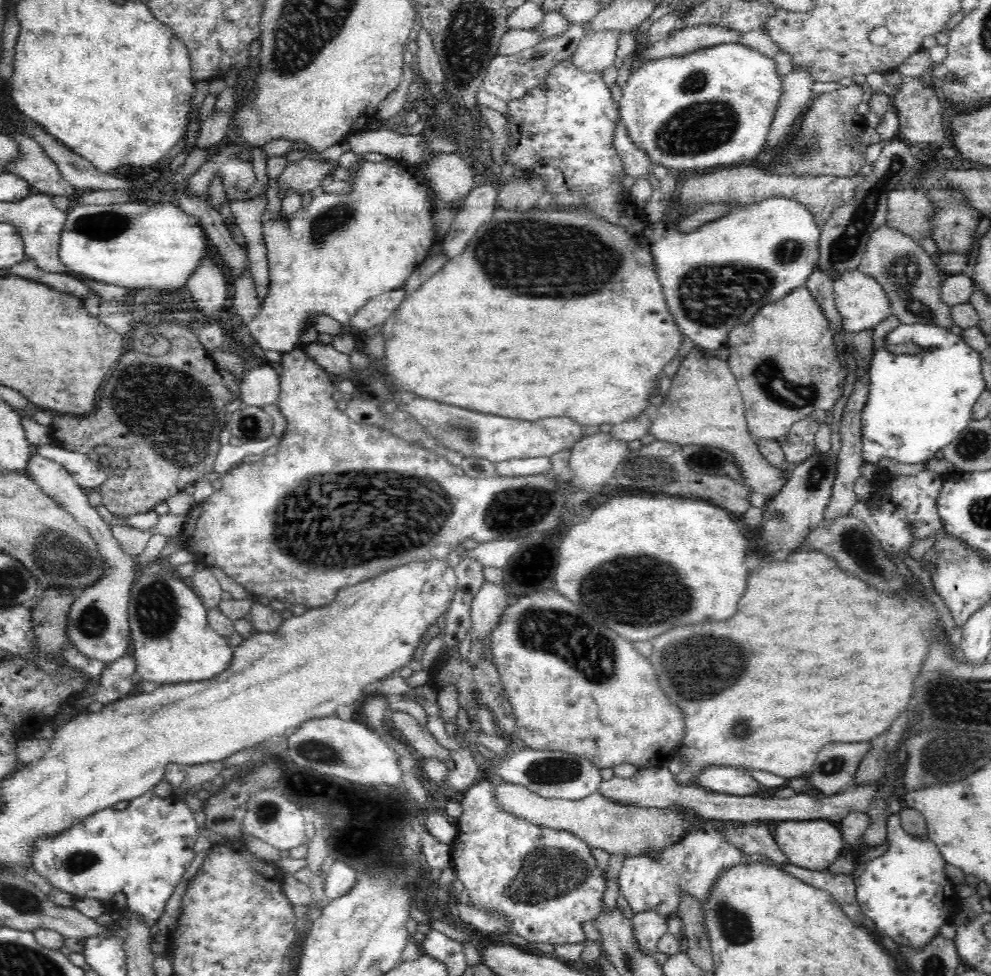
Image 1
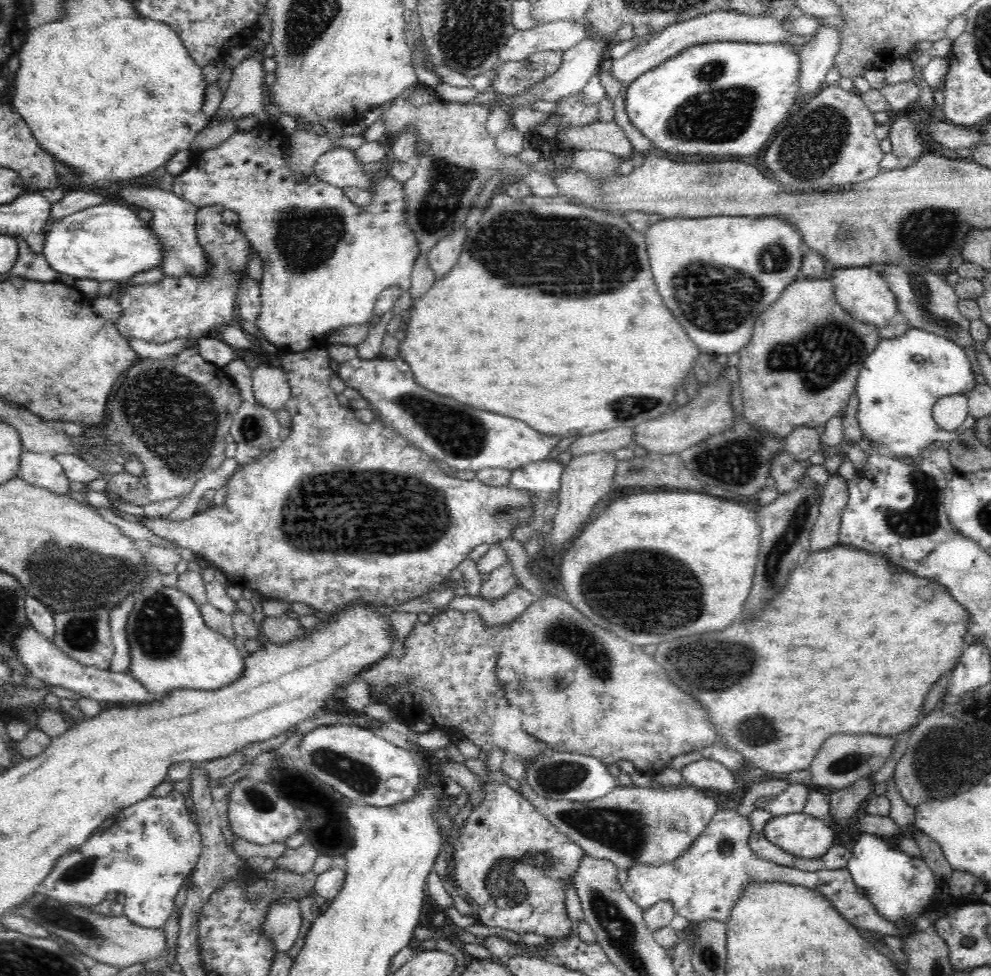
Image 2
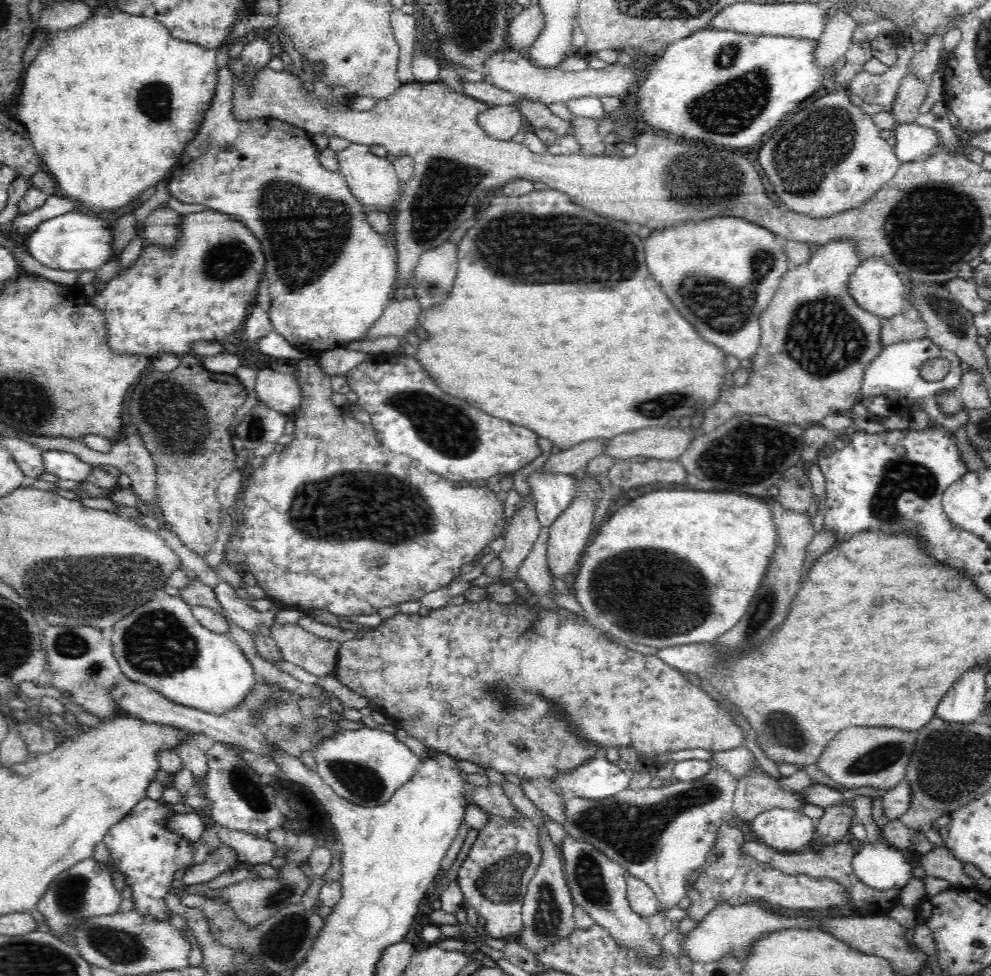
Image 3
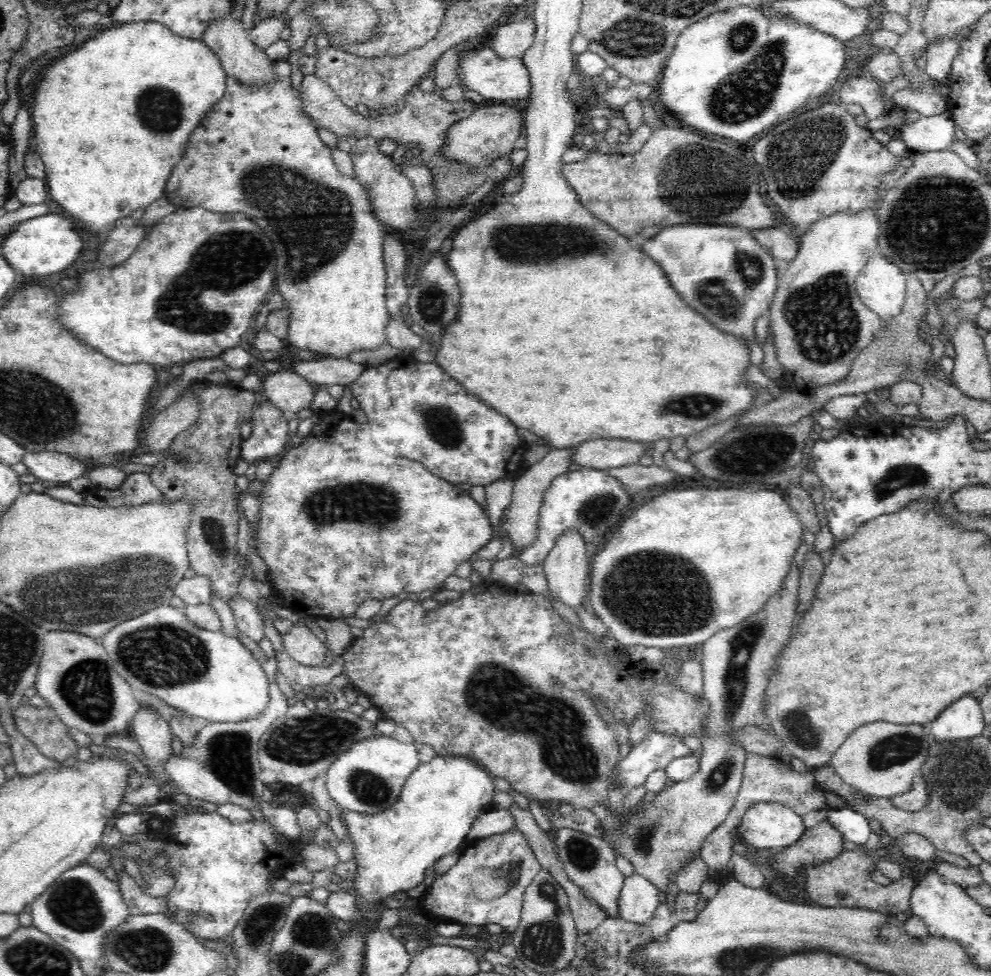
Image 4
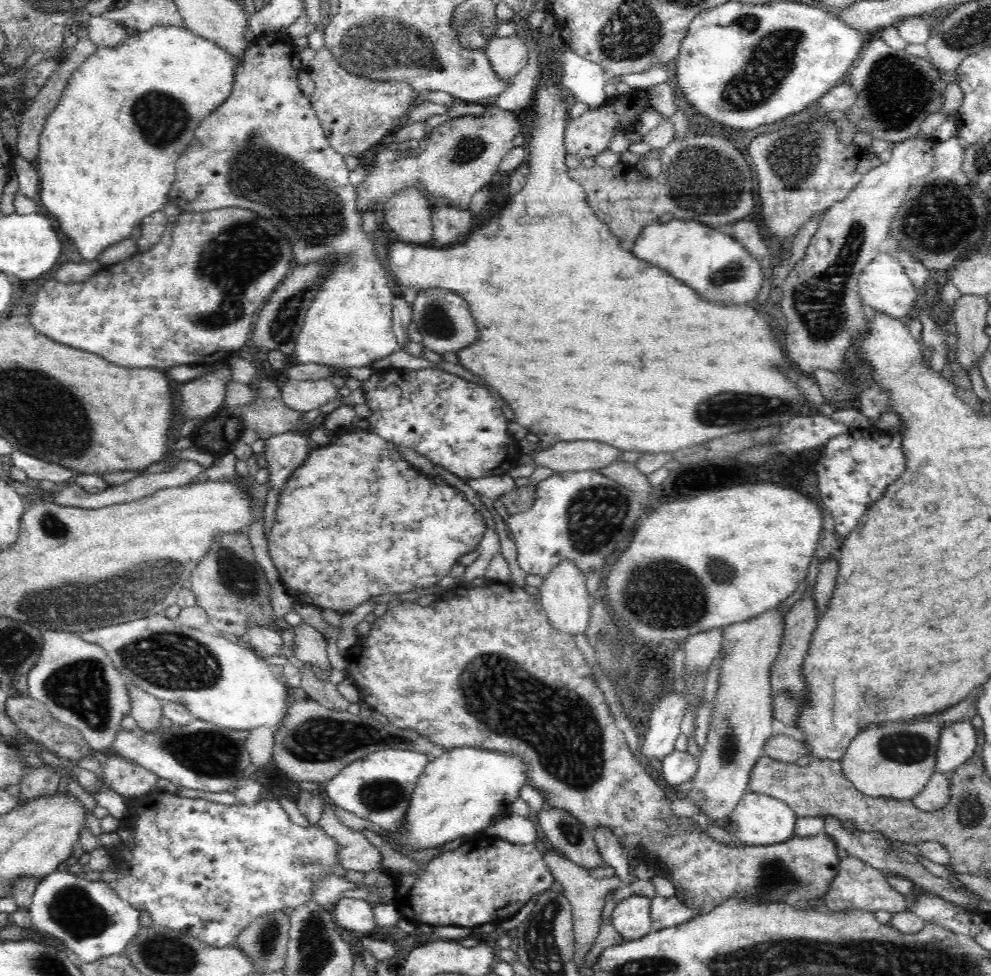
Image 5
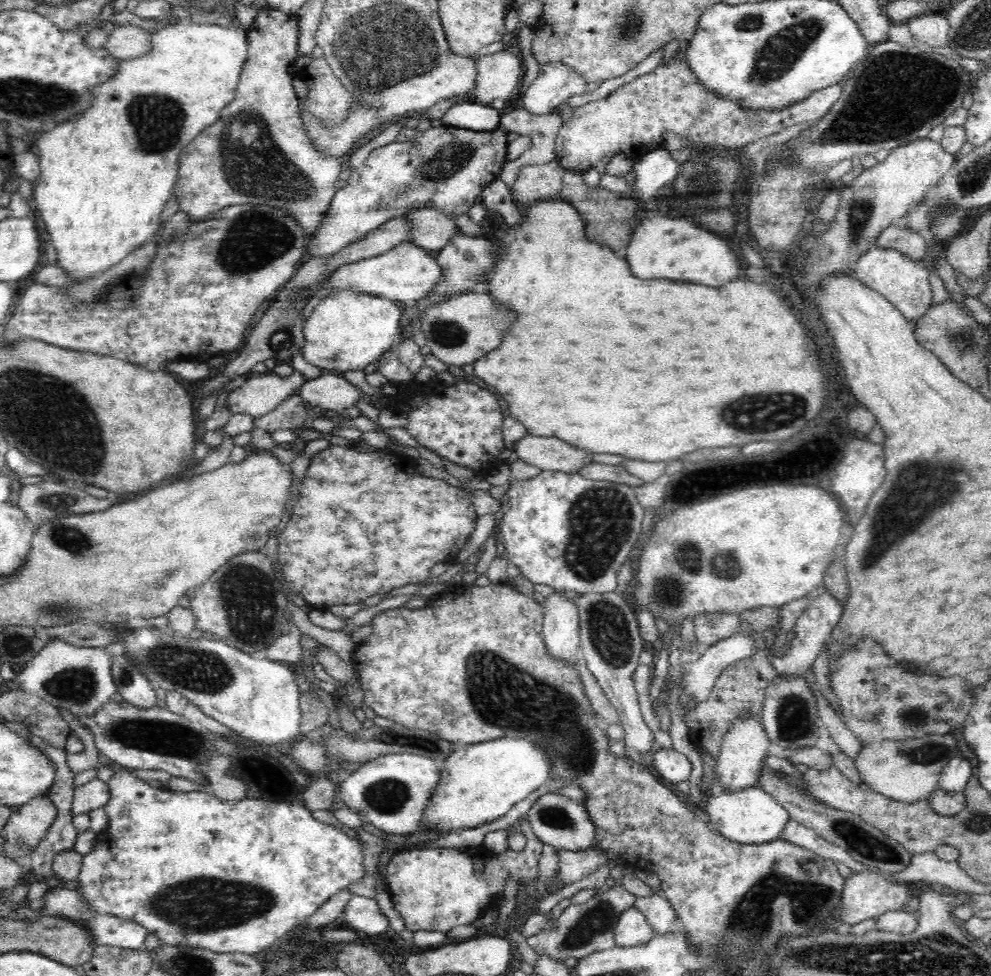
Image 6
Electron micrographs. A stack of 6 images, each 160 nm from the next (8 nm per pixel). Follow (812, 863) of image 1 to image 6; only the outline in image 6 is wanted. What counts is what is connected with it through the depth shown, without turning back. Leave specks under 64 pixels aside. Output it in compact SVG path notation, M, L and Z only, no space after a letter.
M754 786L743 788L742 790L728 791L717 789L711 797L704 798L705 810L709 815L708 824L727 839L734 840L742 844L762 844L777 839L786 823L791 819L789 812L764 789Z

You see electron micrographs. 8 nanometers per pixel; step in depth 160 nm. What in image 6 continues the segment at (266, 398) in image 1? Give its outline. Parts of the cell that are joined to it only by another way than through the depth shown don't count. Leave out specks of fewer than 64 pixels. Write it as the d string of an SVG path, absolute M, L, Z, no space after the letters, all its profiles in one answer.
M322 374L317 378L307 380L297 391L298 395L312 407L340 412L358 404L358 400L367 399L354 384L350 383L342 374Z

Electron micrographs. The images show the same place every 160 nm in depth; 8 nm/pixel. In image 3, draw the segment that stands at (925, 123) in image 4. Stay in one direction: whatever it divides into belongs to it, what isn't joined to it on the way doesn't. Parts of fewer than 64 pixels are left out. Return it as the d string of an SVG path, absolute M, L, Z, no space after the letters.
M916 122L900 124L894 129L893 134L896 138L894 152L901 163L925 157L939 150L940 133L928 126L920 126Z

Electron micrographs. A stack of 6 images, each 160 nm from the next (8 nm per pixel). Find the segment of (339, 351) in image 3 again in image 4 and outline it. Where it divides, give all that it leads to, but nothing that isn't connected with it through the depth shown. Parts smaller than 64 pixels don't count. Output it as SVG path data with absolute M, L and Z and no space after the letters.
M326 357L296 362L293 371L314 384L349 386L354 380L358 380L367 367L346 358Z

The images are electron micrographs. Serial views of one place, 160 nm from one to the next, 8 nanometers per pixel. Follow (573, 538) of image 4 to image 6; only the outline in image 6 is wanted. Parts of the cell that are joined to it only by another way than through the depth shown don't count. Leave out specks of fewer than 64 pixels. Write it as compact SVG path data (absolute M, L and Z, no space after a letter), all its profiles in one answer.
M557 591L546 597L545 616L543 619L543 637L548 654L565 664L578 661L581 640L578 607L571 598Z

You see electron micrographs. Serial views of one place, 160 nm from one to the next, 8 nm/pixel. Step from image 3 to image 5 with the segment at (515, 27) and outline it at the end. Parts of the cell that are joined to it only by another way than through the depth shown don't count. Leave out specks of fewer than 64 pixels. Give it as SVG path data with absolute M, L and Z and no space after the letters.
M494 34L485 49L494 72L503 80L512 80L529 62L529 48L516 35L498 37Z

